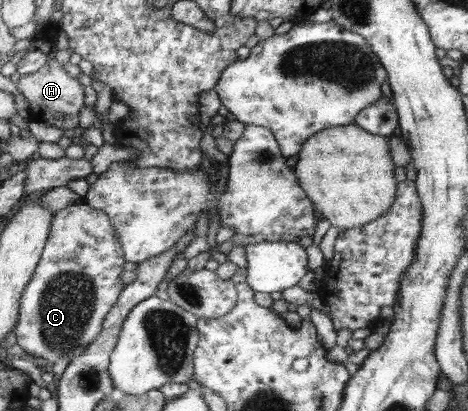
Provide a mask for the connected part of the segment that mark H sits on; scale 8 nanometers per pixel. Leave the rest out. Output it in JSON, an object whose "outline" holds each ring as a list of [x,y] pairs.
{"outline":[[[52,52],[36,73],[21,76],[18,88],[29,103],[30,121],[41,121],[50,127],[64,130],[78,127],[80,109],[85,106],[84,87],[55,60]]]}

